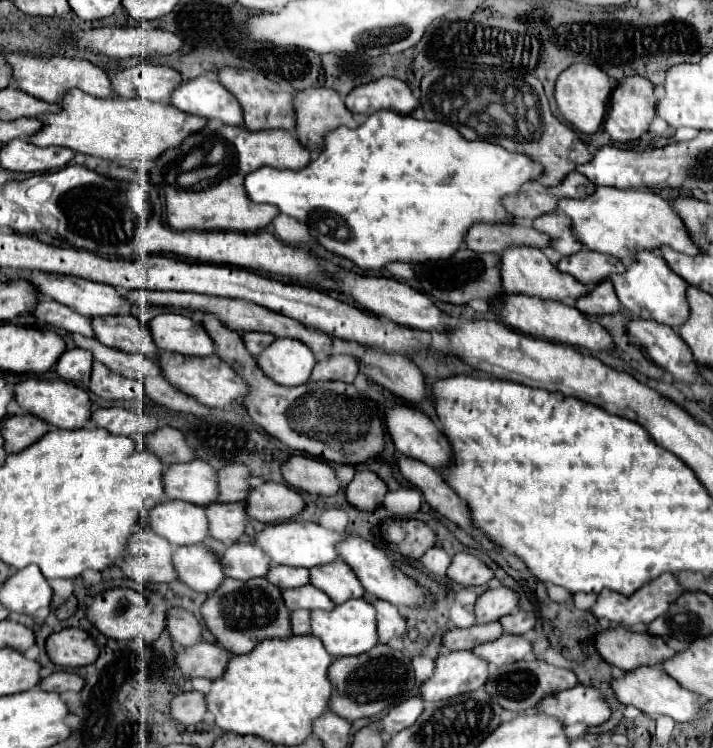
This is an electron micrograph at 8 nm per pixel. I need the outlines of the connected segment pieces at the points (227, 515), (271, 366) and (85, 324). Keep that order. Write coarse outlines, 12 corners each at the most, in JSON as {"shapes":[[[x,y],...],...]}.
{"shapes":[[[245,502],[207,506],[209,536],[239,540],[249,524]],[[277,338],[257,356],[281,386],[311,380],[317,360],[301,340]],[[39,300],[35,316],[55,328],[95,338],[91,318]]]}

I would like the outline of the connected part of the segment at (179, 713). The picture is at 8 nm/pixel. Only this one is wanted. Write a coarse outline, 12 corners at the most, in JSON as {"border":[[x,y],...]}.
{"border":[[203,692],[173,698],[171,714],[181,724],[199,724],[207,716]]}

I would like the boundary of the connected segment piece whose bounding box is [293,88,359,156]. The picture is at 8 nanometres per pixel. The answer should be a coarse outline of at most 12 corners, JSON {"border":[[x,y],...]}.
{"border":[[307,88],[293,98],[295,136],[317,156],[323,136],[359,126],[341,96]]}

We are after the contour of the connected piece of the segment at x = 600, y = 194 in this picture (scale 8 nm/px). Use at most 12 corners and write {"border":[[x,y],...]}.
{"border":[[599,186],[559,200],[589,250],[633,258],[661,244],[695,256],[671,204]]}

